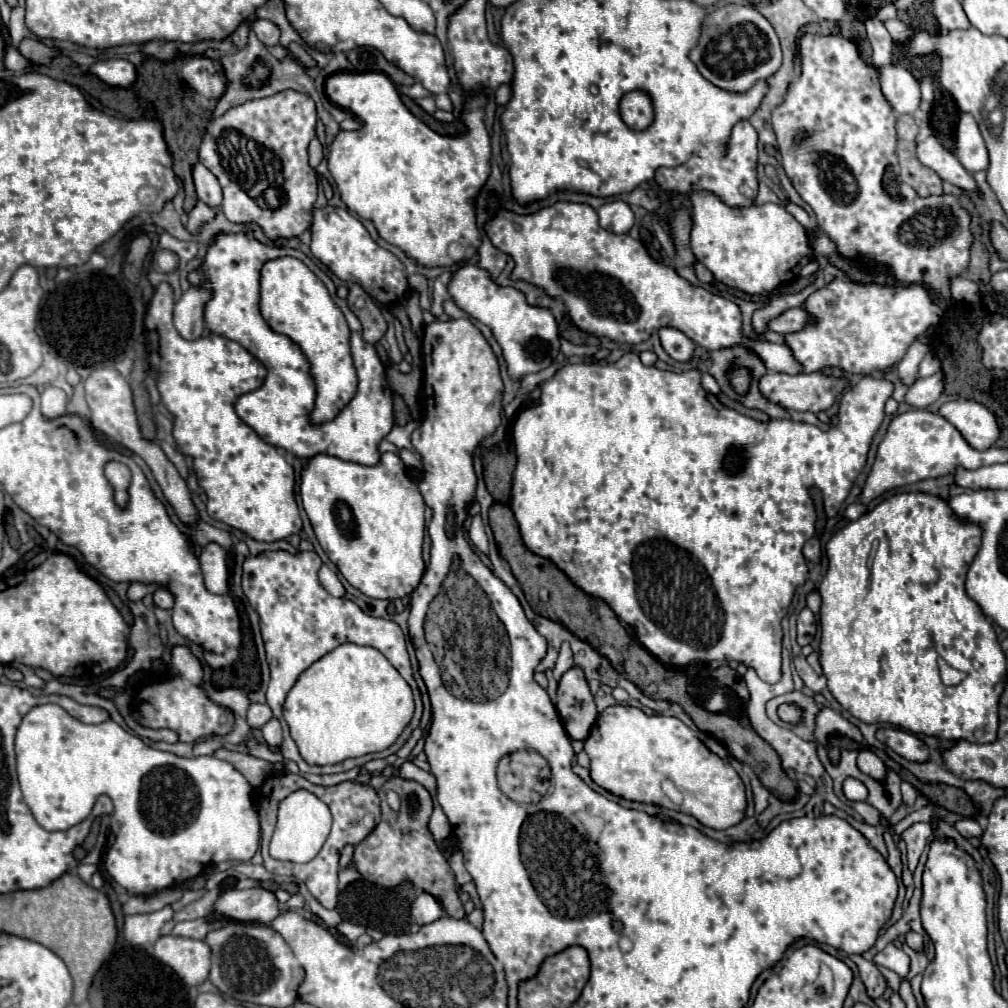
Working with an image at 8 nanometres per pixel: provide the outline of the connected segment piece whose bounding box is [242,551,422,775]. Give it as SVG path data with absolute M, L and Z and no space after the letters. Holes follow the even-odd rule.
M264 551L260 555L250 555L250 557L244 559L244 565L242 565L242 569L244 569L242 591L248 597L250 605L260 615L260 629L262 629L262 639L264 639L264 645L266 645L266 659L268 659L268 665L272 667L270 669L272 681L270 681L270 687L266 691L266 703L272 707L274 717L282 723L284 741L282 741L280 747L284 747L284 757L296 761L302 773L328 775L328 773L346 771L348 767L344 763L326 765L326 767L308 765L300 757L300 753L298 753L298 749L296 749L296 745L294 745L294 741L292 741L292 737L288 733L288 725L286 725L286 721L282 717L282 705L284 705L286 693L292 689L294 681L298 679L298 675L306 667L310 667L316 659L320 659L322 655L326 655L328 651L332 651L334 647L338 647L342 643L370 645L370 647L378 649L398 669L398 673L406 679L406 683L412 687L414 699L416 699L414 719L402 731L402 735L398 737L398 741L392 747L388 747L384 753L376 753L372 757L384 757L384 755L396 753L404 745L404 741L410 737L410 733L420 723L422 699L420 699L420 691L418 691L418 685L416 685L414 675L412 675L412 667L410 667L410 659L408 659L402 629L390 619L378 619L378 617L366 615L350 599L332 597L318 581L320 565L322 565L322 561L314 551L312 553L310 551L298 551L298 553ZM254 589L256 589L256 603L254 603Z

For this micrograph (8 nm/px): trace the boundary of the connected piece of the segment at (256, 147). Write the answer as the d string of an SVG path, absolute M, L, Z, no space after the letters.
M298 91L246 101L210 121L200 145L200 163L216 175L224 189L222 211L228 221L254 221L270 239L298 237L310 227L318 177L308 165L306 147L314 129L314 101Z

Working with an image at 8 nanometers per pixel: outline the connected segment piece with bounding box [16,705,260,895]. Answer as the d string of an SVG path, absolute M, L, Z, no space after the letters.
M38 705L22 719L22 723L18 727L18 733L16 733L16 767L18 767L18 781L20 781L24 801L30 807L34 819L46 831L66 831L66 829L74 827L76 823L84 821L94 807L94 799L98 799L100 795L108 795L112 799L112 803L114 803L112 831L116 835L116 841L110 847L110 851L106 853L104 865L106 865L106 871L110 873L110 877L134 895L152 895L152 893L158 893L166 887L184 883L184 881L196 877L208 863L216 865L216 863L222 863L222 861L250 861L254 857L256 849L258 849L258 841L260 841L258 815L252 809L252 789L250 789L248 781L242 777L242 773L238 773L230 763L220 761L218 757L212 757L212 755L210 757L180 757L180 755L174 755L174 753L152 749L152 747L144 745L140 741L140 737L124 731L114 721L104 721L104 723L98 723L98 725L86 725L86 723L70 717L58 705Z

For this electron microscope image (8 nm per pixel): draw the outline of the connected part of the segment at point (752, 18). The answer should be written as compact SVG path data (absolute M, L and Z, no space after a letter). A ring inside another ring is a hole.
M724 5L712 11L702 27L702 37L690 53L698 71L726 91L748 91L756 81L768 79L782 65L782 47L776 29L750 5ZM754 27L760 31L740 31Z

